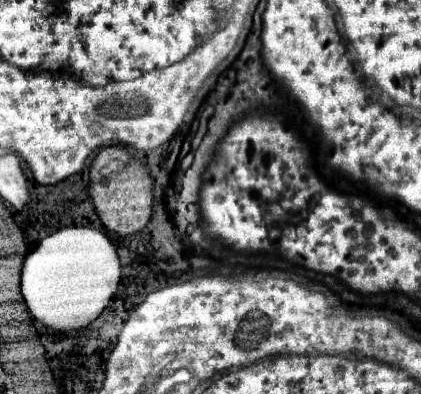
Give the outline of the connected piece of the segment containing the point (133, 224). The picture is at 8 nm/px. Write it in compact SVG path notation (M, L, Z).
M104 147L90 169L90 197L106 225L106 229L118 235L130 235L142 231L152 217L154 203L154 179L150 171L128 153L124 147Z

